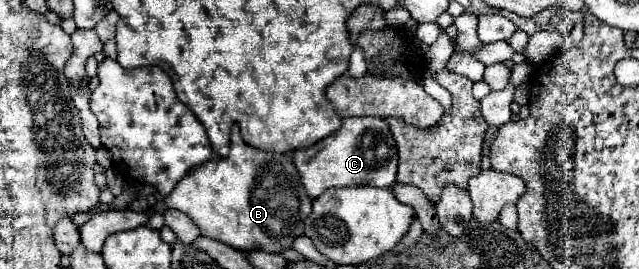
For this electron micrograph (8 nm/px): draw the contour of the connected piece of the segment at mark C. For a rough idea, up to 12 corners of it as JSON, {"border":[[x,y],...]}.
{"border":[[379,117],[295,149],[311,199],[331,187],[391,187],[397,149]]}

